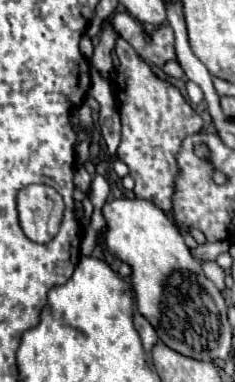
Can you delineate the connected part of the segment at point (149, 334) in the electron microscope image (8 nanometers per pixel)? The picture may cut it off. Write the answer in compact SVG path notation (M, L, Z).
M135 313L135 315L133 315L133 323L135 323L135 329L137 329L139 335L141 335L141 341L143 341L145 351L149 353L151 347L157 343L157 333L155 333L155 329L151 327L151 323L149 323L141 313Z

